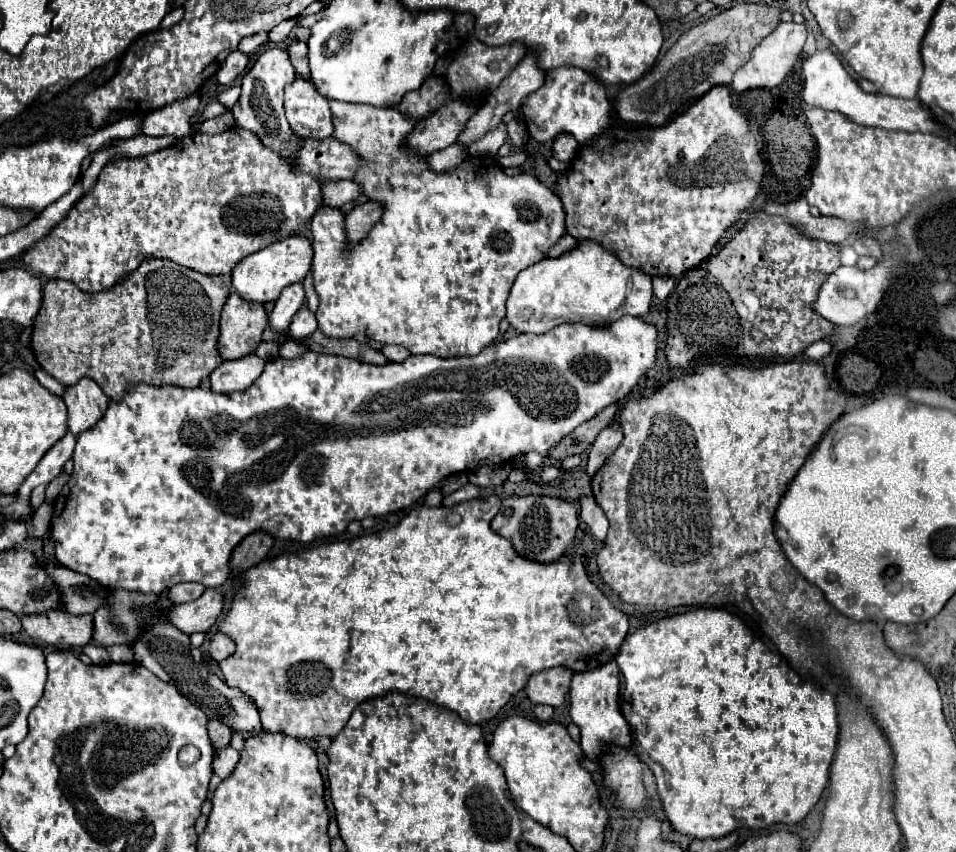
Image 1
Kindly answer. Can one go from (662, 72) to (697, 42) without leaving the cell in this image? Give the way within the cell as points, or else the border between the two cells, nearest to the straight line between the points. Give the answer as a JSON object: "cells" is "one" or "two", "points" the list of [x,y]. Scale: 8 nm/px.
{"cells":"one","points":[[677,54]]}

